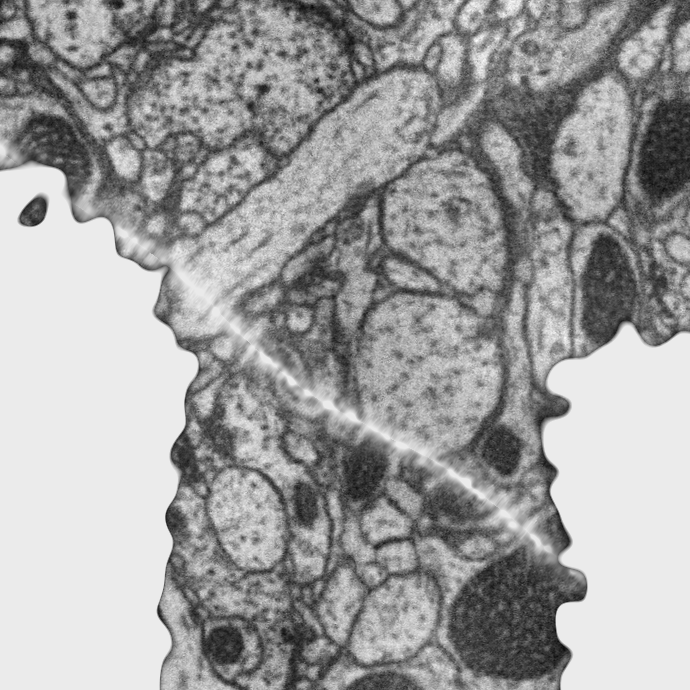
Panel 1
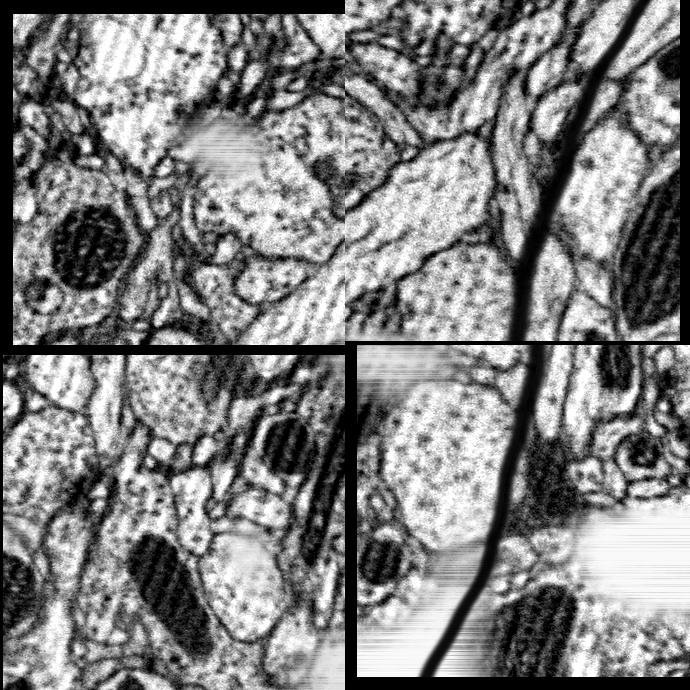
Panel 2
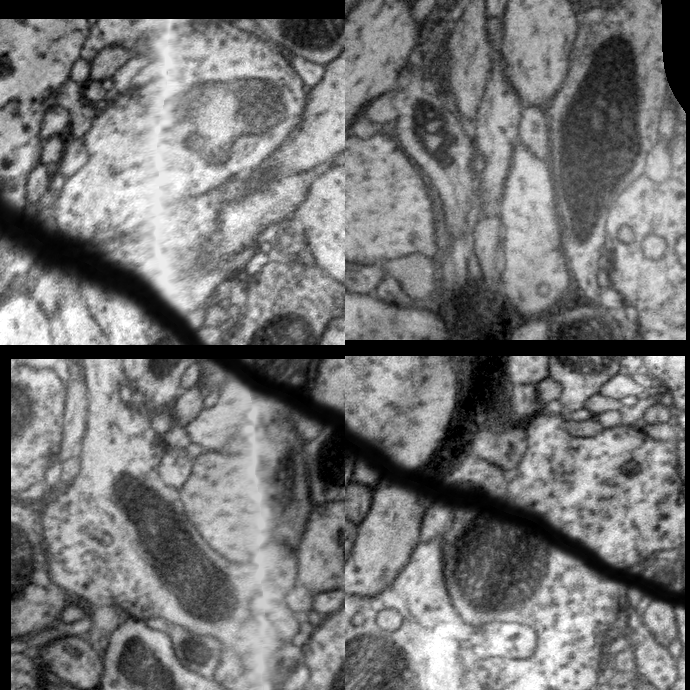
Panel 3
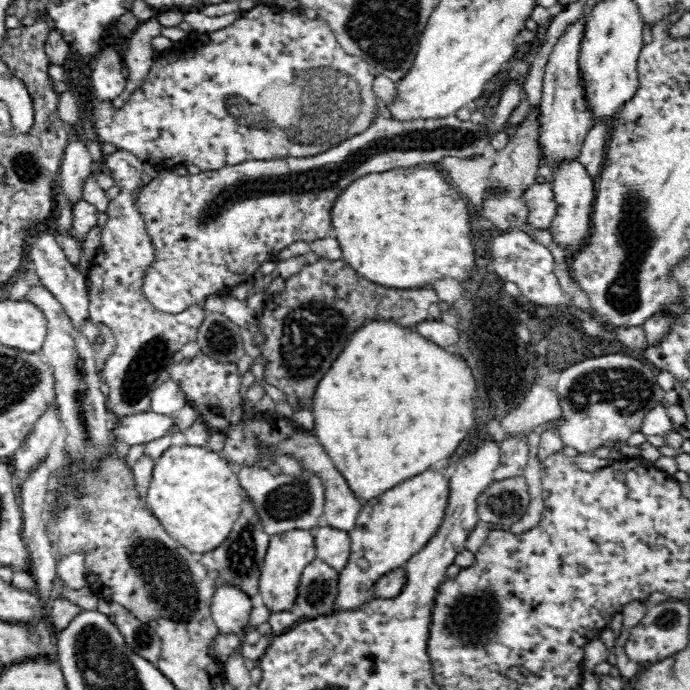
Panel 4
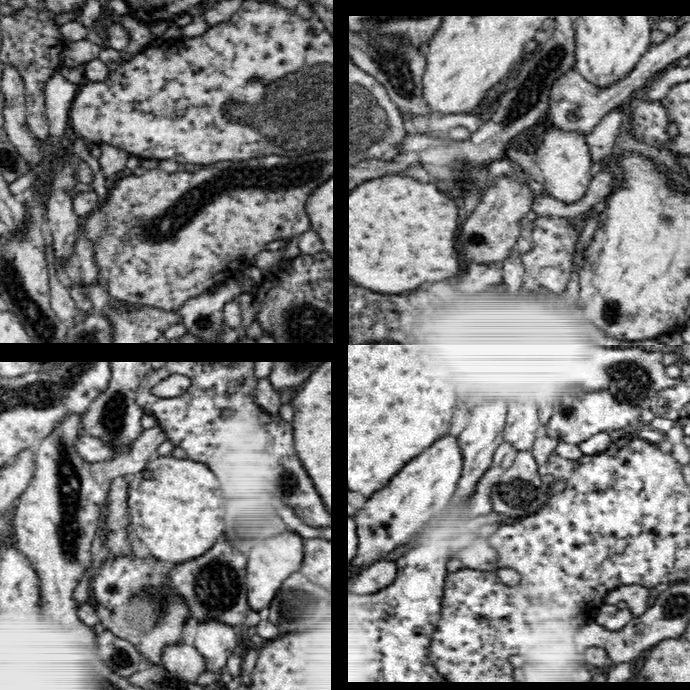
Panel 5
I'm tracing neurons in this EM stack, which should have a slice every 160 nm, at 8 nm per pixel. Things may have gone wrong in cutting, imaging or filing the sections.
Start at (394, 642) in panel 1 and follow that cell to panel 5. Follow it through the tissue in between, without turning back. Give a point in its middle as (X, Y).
(420, 494)

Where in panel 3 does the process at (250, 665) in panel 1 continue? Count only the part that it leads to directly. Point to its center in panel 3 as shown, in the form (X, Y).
(203, 654)

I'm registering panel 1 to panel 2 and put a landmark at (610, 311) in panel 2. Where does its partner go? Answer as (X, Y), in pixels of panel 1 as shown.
(620, 218)

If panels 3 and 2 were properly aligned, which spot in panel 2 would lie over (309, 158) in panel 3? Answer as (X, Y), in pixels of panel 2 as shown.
(403, 227)

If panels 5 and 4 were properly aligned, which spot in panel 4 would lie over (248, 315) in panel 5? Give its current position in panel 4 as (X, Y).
(260, 318)

